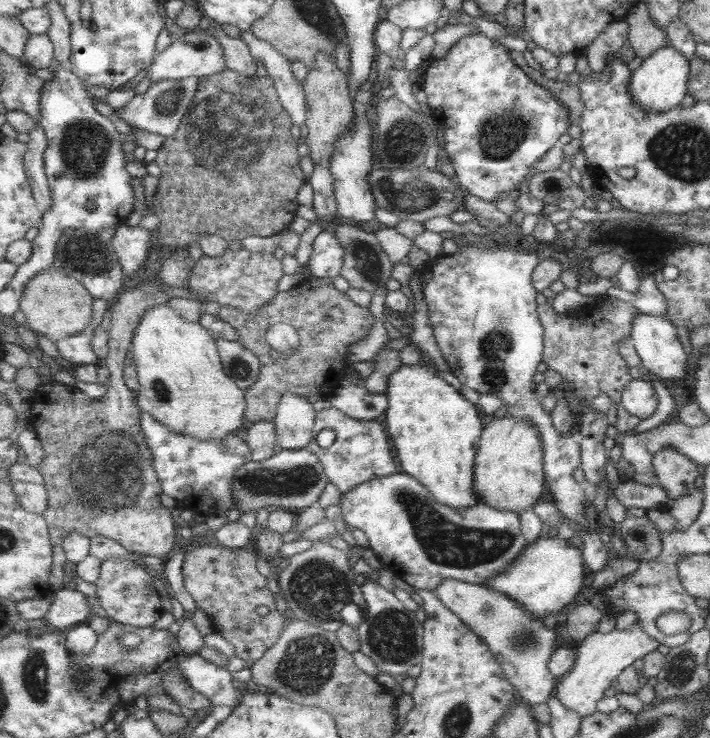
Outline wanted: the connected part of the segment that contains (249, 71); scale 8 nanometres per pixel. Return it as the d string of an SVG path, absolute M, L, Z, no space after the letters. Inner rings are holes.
M217 30L211 34L225 49L229 69L248 77L254 77L257 74L256 58L240 37L233 39L231 36L227 36L223 30Z

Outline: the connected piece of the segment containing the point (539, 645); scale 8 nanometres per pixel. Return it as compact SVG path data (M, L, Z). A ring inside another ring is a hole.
M447 578L435 592L447 608L486 641L491 653L502 663L503 670L511 684L514 684L519 698L529 704L548 702L555 694L560 679L551 672L549 663L553 653L559 648L559 634L555 635L555 629L547 628L541 619L507 593L485 585Z

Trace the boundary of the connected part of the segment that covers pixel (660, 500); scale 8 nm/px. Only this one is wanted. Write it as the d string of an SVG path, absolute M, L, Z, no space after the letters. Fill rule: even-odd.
M617 481L610 490L625 509L641 508L644 510L668 505L667 493L658 484L639 484L635 481Z

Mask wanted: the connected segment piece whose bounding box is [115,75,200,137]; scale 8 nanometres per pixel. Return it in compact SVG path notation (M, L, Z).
M193 75L181 80L158 81L151 84L144 93L135 95L127 106L115 110L115 113L130 126L168 137L182 128L182 121L194 103L198 88L200 77Z

